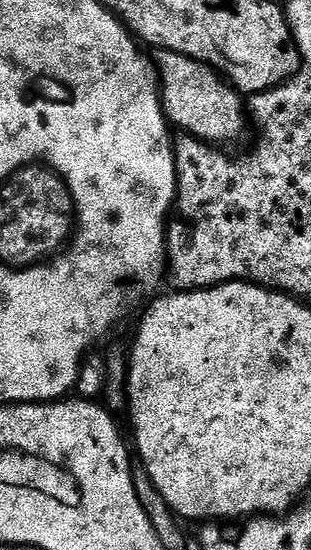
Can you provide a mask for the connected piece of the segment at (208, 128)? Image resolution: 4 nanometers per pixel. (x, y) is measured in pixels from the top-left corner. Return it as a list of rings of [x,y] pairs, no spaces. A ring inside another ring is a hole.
[[[168,48],[154,49],[153,55],[153,72],[157,77],[163,114],[168,125],[176,129],[179,127],[180,133],[195,136],[212,146],[227,146],[223,144],[231,144],[242,138],[243,131],[249,128],[244,97],[215,69]]]

